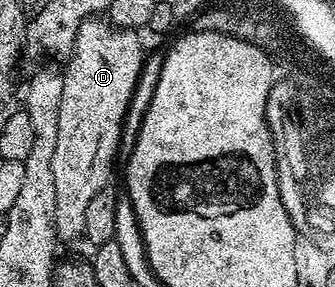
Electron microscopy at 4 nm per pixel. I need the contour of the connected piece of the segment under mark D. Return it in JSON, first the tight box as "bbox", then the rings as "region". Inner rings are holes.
{"bbox":[53,19,143,242],"region":[[[103,19],[81,23],[63,73],[63,94],[59,108],[57,148],[53,150],[53,195],[55,196],[55,236],[60,242],[80,240],[85,227],[85,207],[97,191],[108,188],[111,164],[119,149],[119,132],[127,104],[135,93],[139,72],[143,69],[143,45],[133,29],[120,29]]]}

